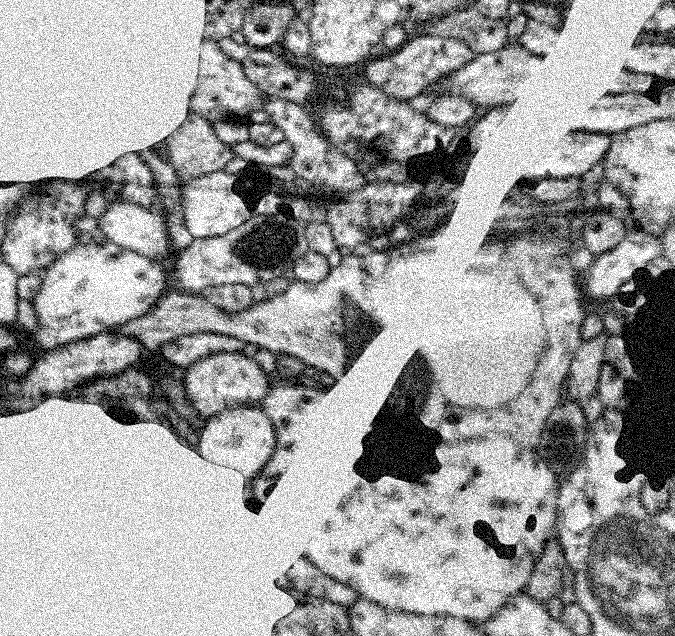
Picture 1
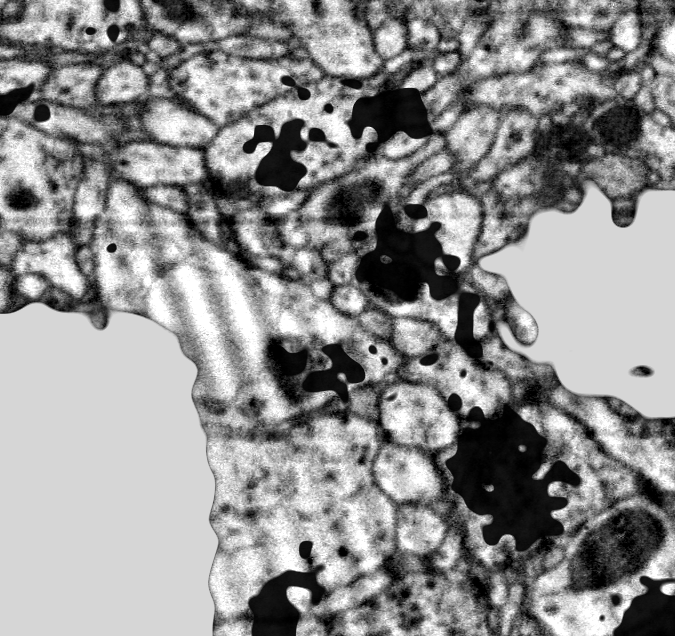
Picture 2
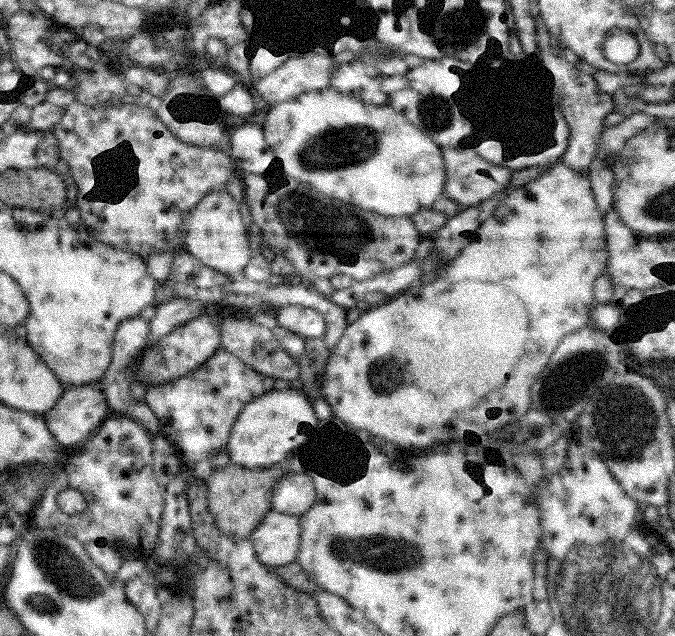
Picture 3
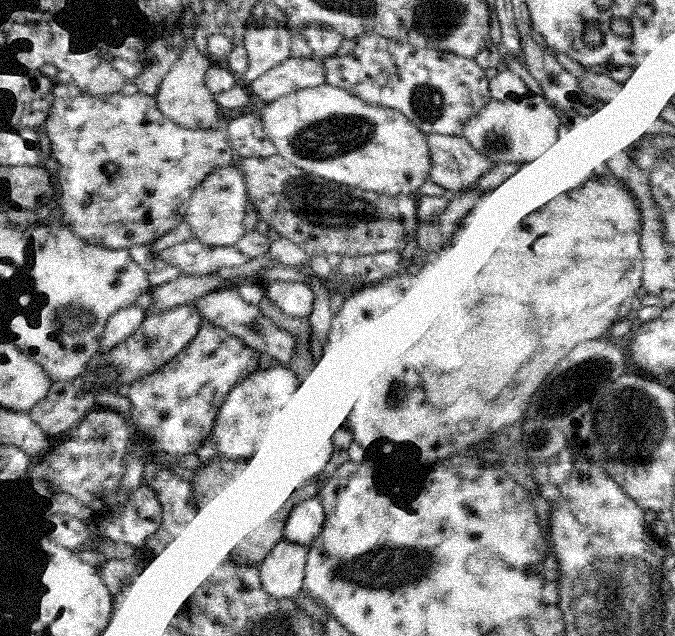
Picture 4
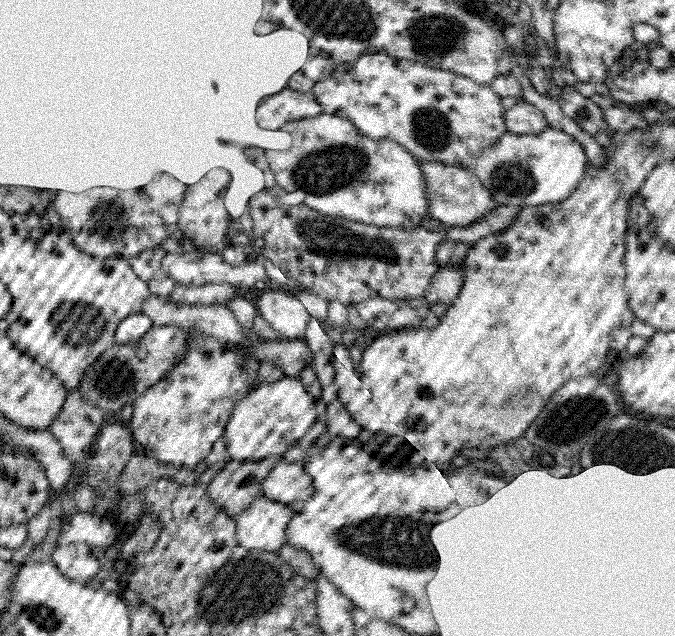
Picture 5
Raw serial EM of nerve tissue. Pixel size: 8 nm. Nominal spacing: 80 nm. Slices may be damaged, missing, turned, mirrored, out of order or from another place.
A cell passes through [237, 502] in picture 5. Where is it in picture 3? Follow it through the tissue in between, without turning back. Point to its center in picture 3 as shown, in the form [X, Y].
[238, 498]

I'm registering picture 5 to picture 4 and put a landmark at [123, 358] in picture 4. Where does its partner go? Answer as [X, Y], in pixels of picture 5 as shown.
[131, 359]

